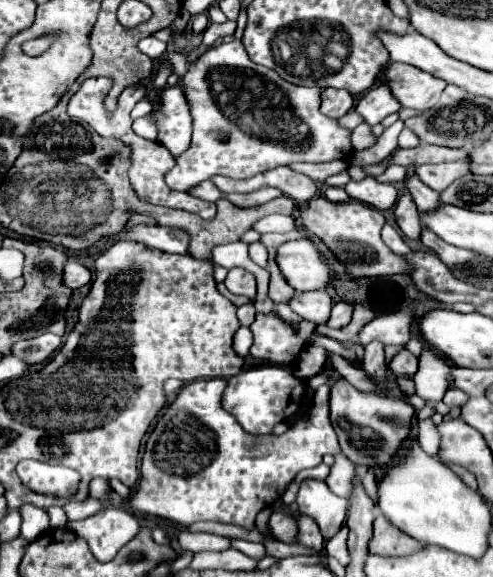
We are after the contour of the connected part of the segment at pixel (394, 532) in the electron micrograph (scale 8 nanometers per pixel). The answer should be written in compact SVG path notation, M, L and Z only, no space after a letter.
M379 515L375 519L373 527L375 527L375 531L373 531L373 539L369 543L369 551L373 555L381 555L381 557L407 557L407 555L423 549L423 545L419 541L415 541L409 535L405 535L403 531L399 531L383 515Z

